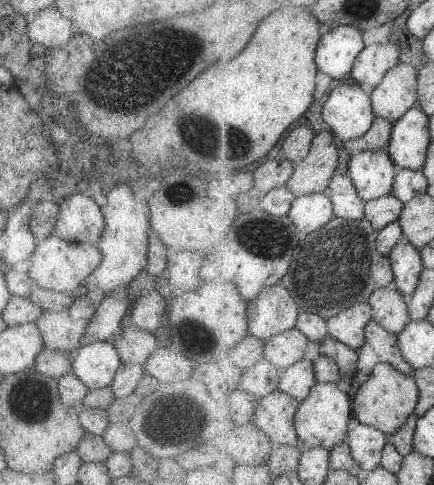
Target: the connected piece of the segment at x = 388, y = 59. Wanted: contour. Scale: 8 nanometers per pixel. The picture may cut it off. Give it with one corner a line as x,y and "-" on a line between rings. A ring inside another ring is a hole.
386,41
372,43
358,57
351,77
357,81
367,92
374,90
384,80
391,68
400,64
401,50

